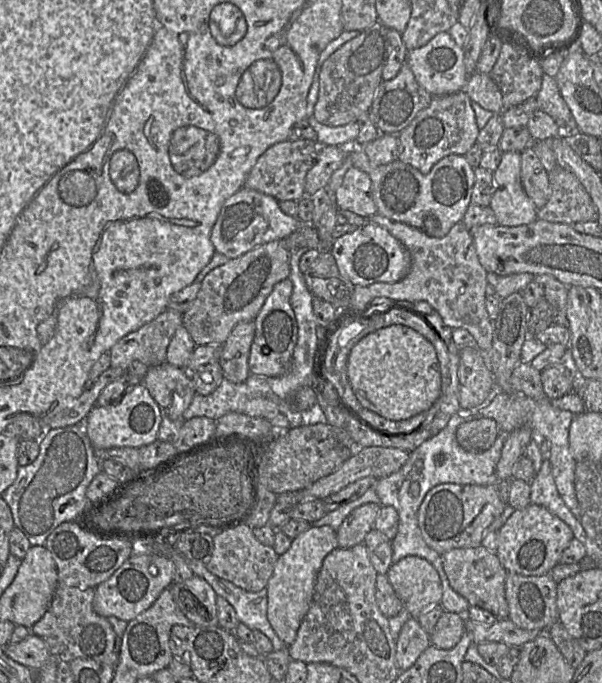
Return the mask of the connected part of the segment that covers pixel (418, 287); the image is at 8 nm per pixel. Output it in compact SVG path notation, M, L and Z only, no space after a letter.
M379 213L368 218L369 223L385 228L400 241L410 254L408 273L393 283L376 282L355 286L349 305L343 309L363 312L381 301L425 301L439 313L444 324L452 329L463 328L474 338L475 346L487 354L493 341L493 322L489 318L485 300L488 272L481 265L473 237L463 222L455 224L449 233L436 238L405 223L390 220Z

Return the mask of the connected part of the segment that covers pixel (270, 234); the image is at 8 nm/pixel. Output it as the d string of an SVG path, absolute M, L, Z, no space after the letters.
M243 187L223 204L212 227L210 239L215 252L223 254L229 259L234 259L259 245L286 239L300 225L301 222L298 218L288 216L282 212L279 201L275 198Z

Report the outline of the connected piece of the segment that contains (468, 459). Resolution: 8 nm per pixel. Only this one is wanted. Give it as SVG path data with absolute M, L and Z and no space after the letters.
M454 414L438 434L424 441L410 453L407 462L397 472L378 479L375 486L369 488L358 499L341 505L334 511L325 514L321 519L310 523L313 527L330 526L336 532L345 518L353 510L364 504L374 503L393 507L398 513L399 524L397 534L392 540L392 563L396 563L407 556L418 556L432 564L441 581L441 606L444 611L461 615L466 615L470 604L463 596L452 589L443 568L441 555L424 541L418 526L418 511L426 494L435 486L444 483L483 486L497 484L500 497L505 502L508 501L509 481L499 482L495 471L503 446L510 433L500 430L495 442L482 452L466 451L457 442L456 431L461 424L472 419L474 419L474 416L466 418L462 414Z

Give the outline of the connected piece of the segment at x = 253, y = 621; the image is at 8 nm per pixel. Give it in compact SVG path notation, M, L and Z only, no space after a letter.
M189 561L194 575L205 579L218 596L225 598L235 609L239 621L251 630L259 630L270 640L273 651L288 648L277 636L267 618L267 589L248 592L230 581L211 573L205 564Z

